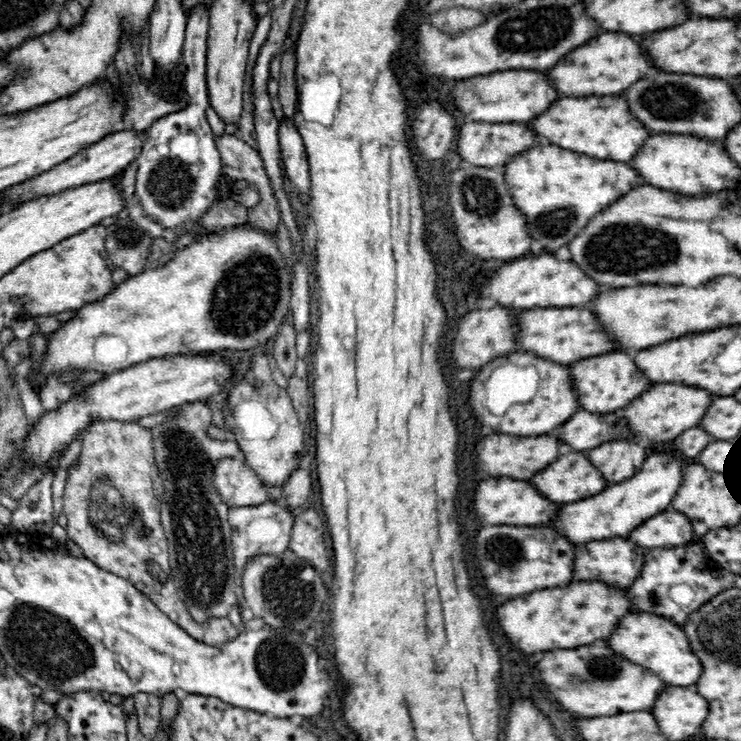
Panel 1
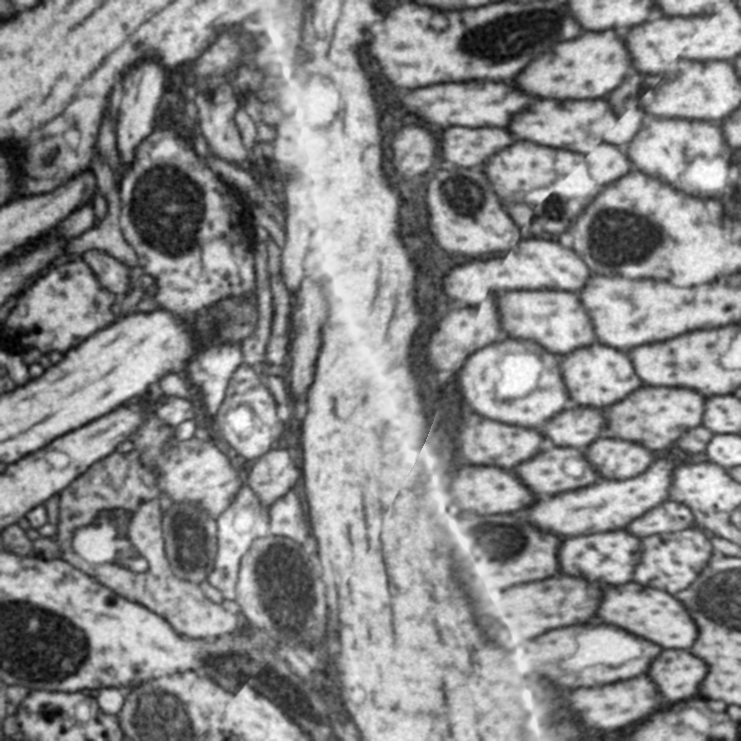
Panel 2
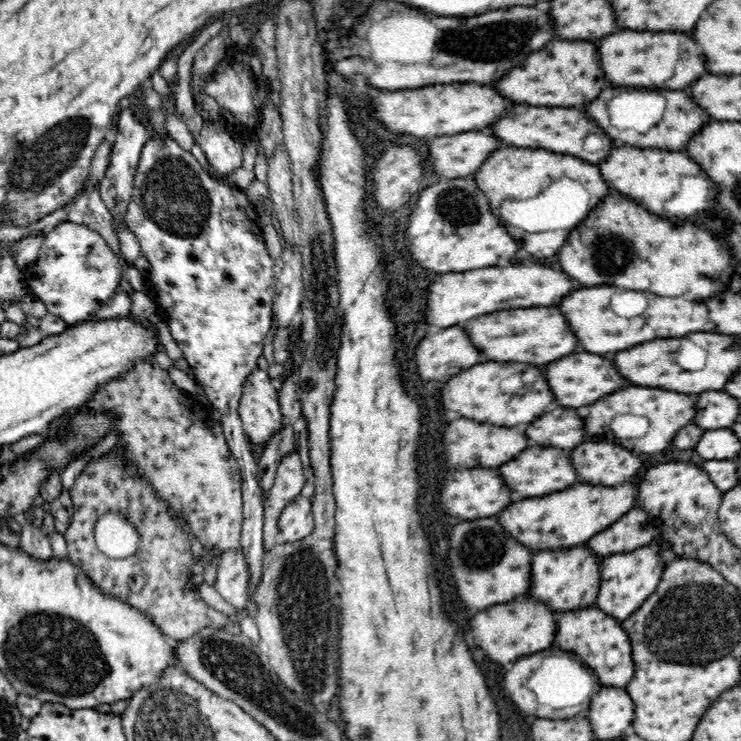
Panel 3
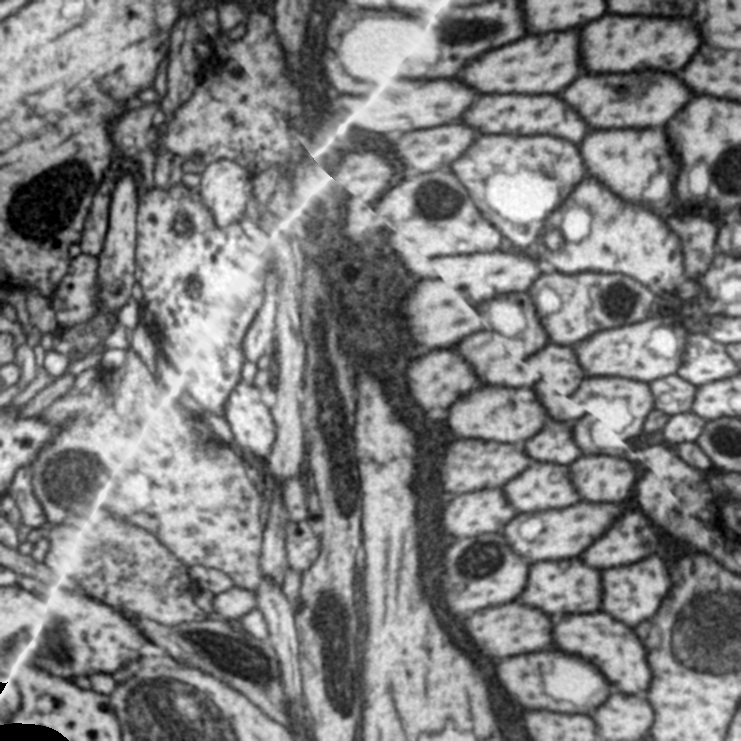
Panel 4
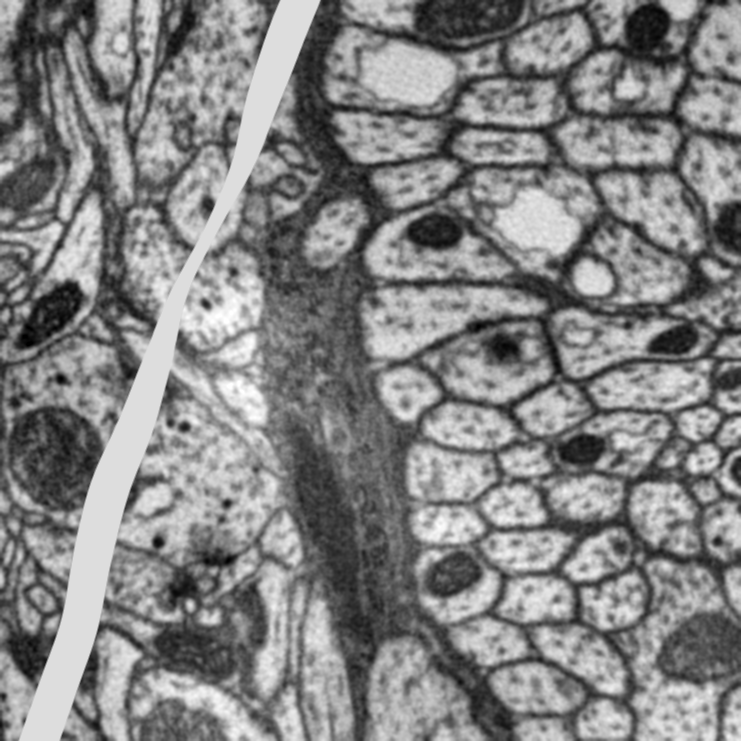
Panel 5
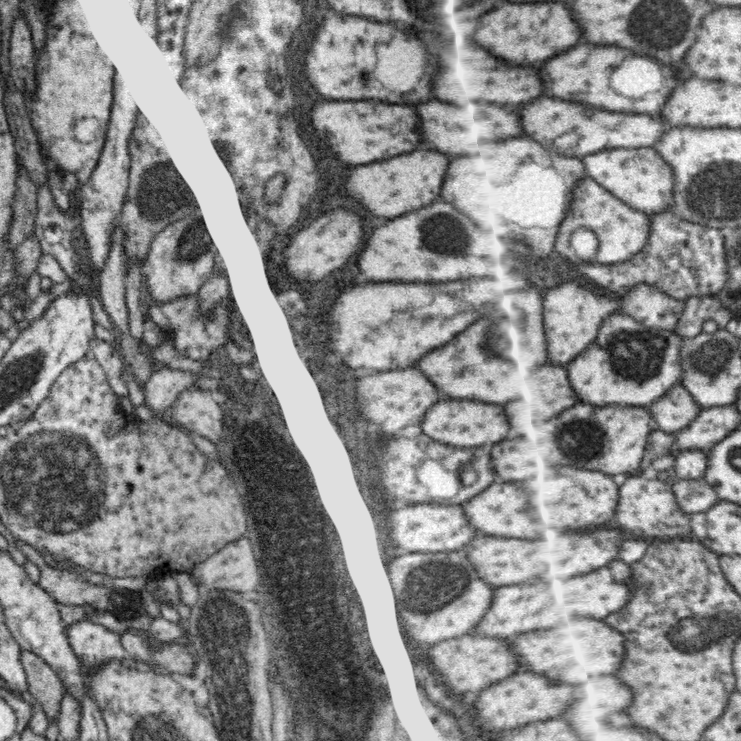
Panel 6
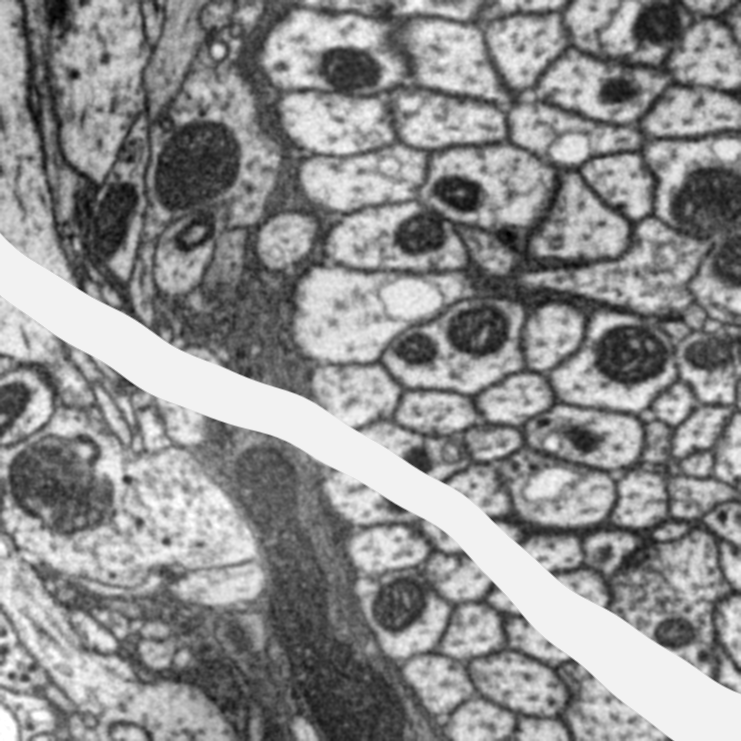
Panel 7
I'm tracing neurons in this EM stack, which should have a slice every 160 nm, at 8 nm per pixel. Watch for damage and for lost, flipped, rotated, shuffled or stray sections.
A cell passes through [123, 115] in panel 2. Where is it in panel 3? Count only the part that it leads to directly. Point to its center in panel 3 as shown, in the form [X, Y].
[116, 188]

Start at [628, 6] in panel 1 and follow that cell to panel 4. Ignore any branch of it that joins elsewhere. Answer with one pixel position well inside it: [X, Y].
[562, 3]

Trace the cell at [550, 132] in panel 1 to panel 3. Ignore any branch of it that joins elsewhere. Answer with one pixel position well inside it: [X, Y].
[561, 130]

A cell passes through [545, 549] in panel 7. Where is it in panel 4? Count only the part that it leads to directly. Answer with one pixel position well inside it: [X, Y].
[633, 537]

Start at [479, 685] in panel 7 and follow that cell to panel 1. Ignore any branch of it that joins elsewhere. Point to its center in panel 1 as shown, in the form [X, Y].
[658, 645]

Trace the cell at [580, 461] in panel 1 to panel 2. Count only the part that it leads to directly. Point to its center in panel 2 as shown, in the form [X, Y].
[546, 475]

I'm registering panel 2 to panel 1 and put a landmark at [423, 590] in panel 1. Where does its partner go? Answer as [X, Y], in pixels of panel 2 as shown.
[426, 581]

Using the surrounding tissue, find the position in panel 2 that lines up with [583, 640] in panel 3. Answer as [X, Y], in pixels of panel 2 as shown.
[614, 616]

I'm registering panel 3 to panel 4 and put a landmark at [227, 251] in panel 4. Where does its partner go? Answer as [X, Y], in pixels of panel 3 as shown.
[238, 247]

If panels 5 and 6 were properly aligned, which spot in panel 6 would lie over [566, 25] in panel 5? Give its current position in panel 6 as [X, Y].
[566, 6]

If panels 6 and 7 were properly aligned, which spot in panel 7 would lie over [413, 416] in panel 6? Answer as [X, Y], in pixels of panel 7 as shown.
[393, 401]

